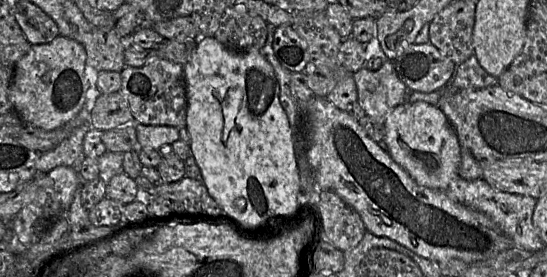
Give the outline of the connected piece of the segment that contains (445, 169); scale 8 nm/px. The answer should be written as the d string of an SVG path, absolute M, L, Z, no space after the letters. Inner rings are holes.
M426 102L403 103L387 116L384 141L392 159L420 186L447 191L450 183L459 178L461 145L446 115Z

